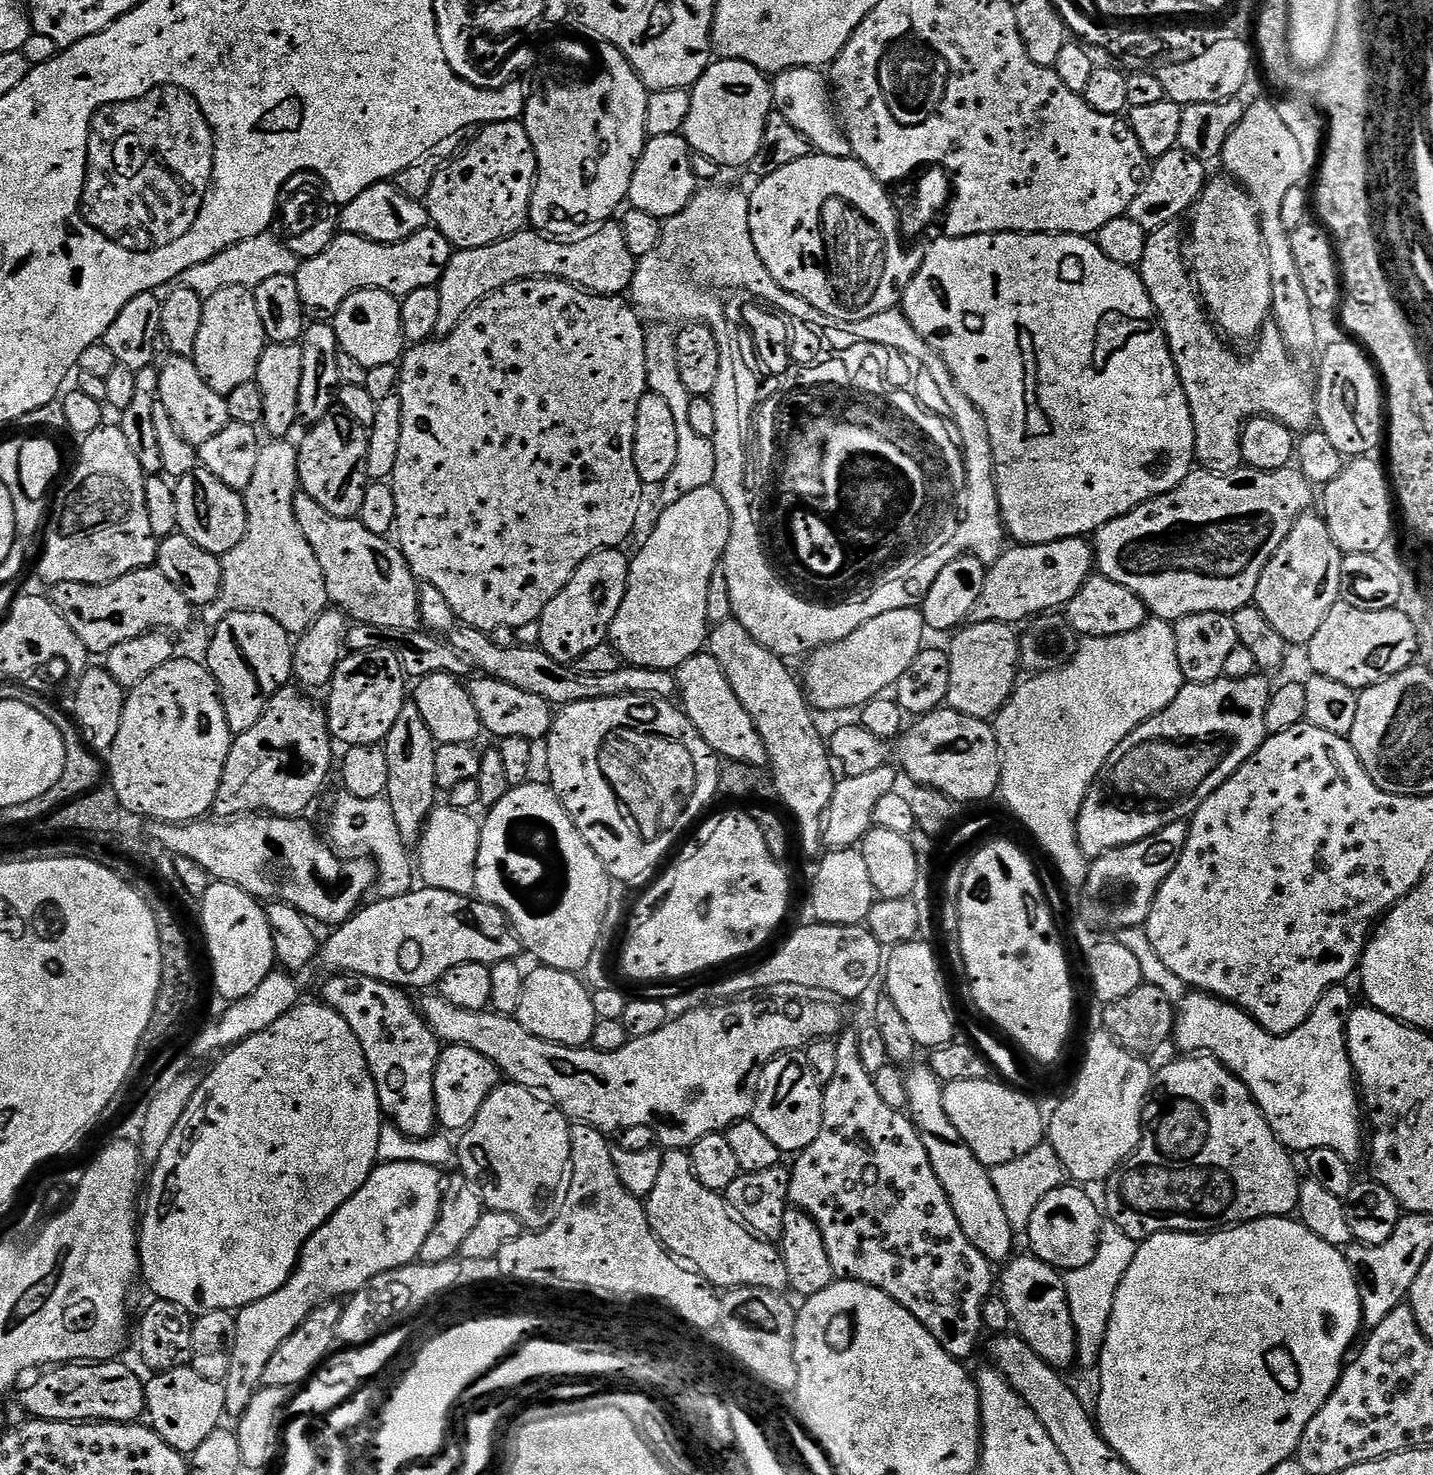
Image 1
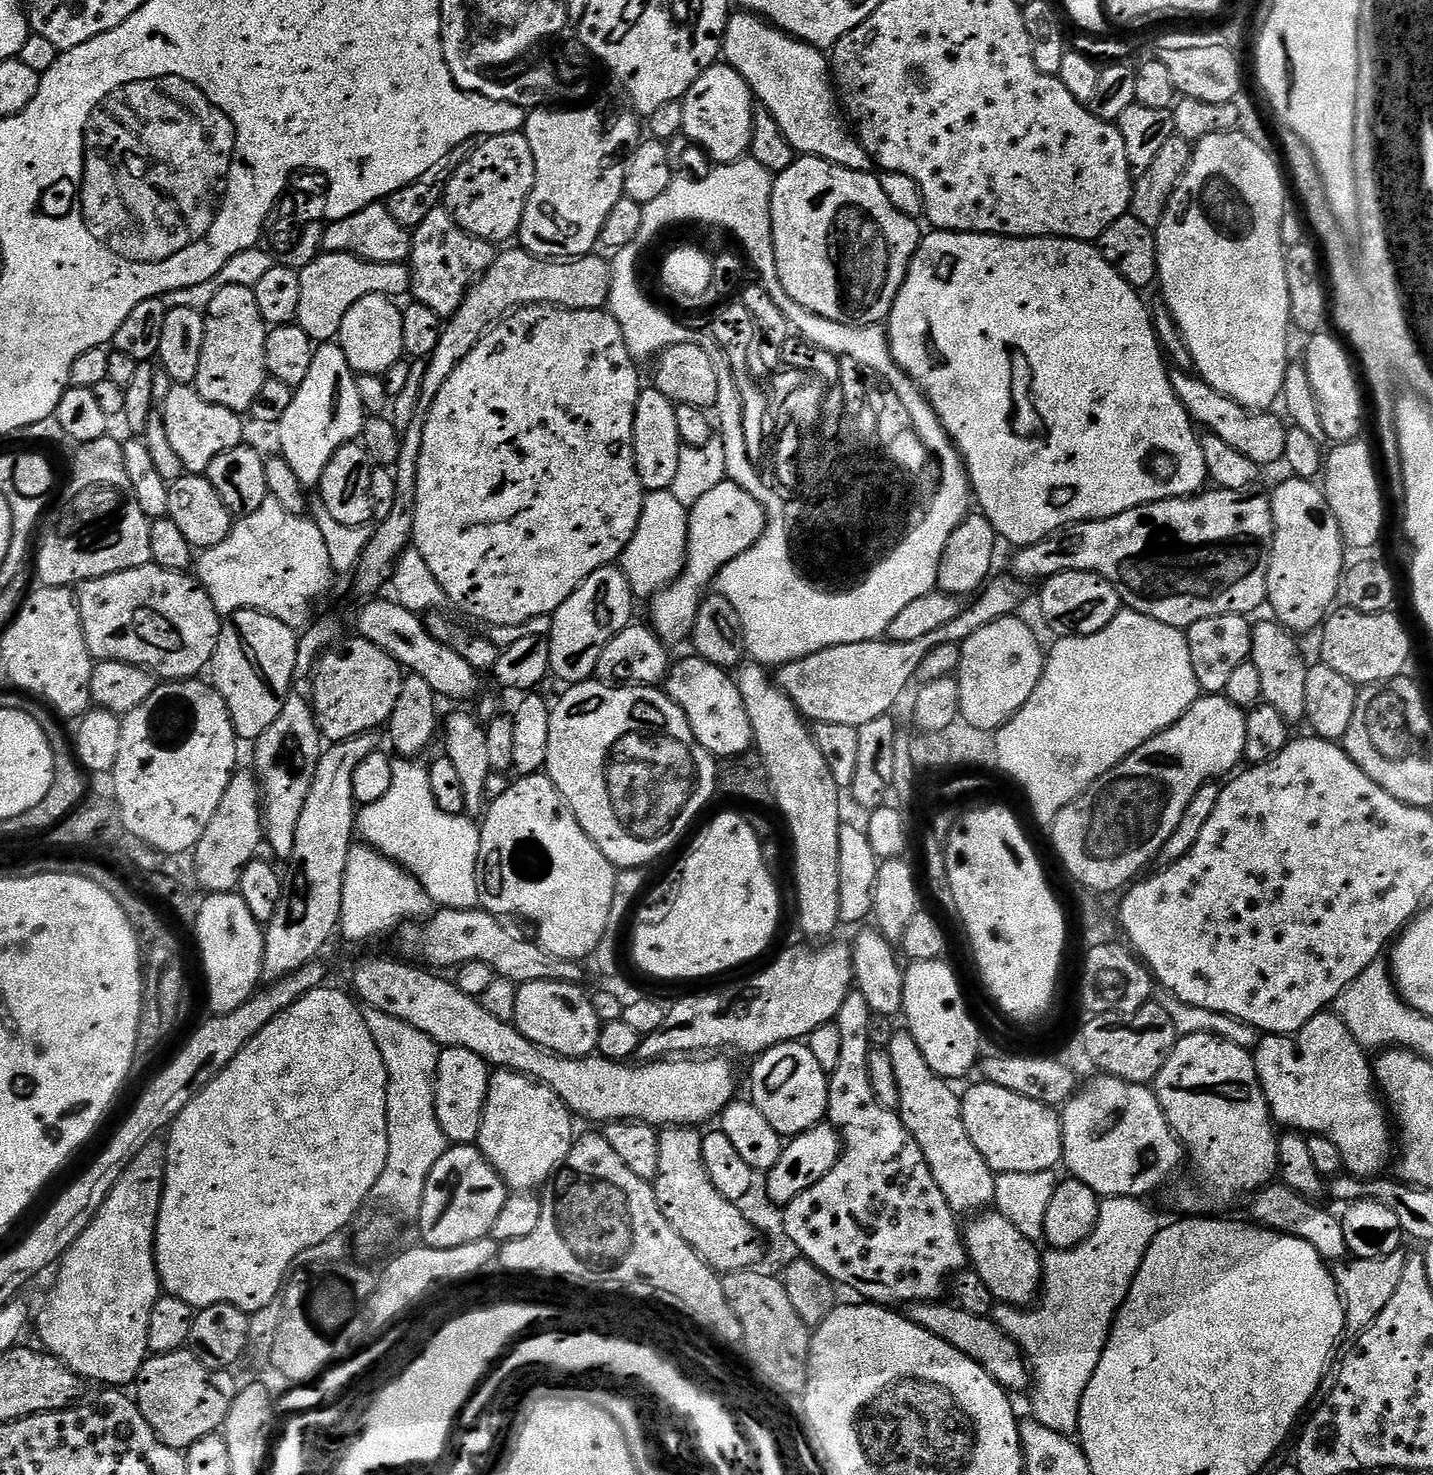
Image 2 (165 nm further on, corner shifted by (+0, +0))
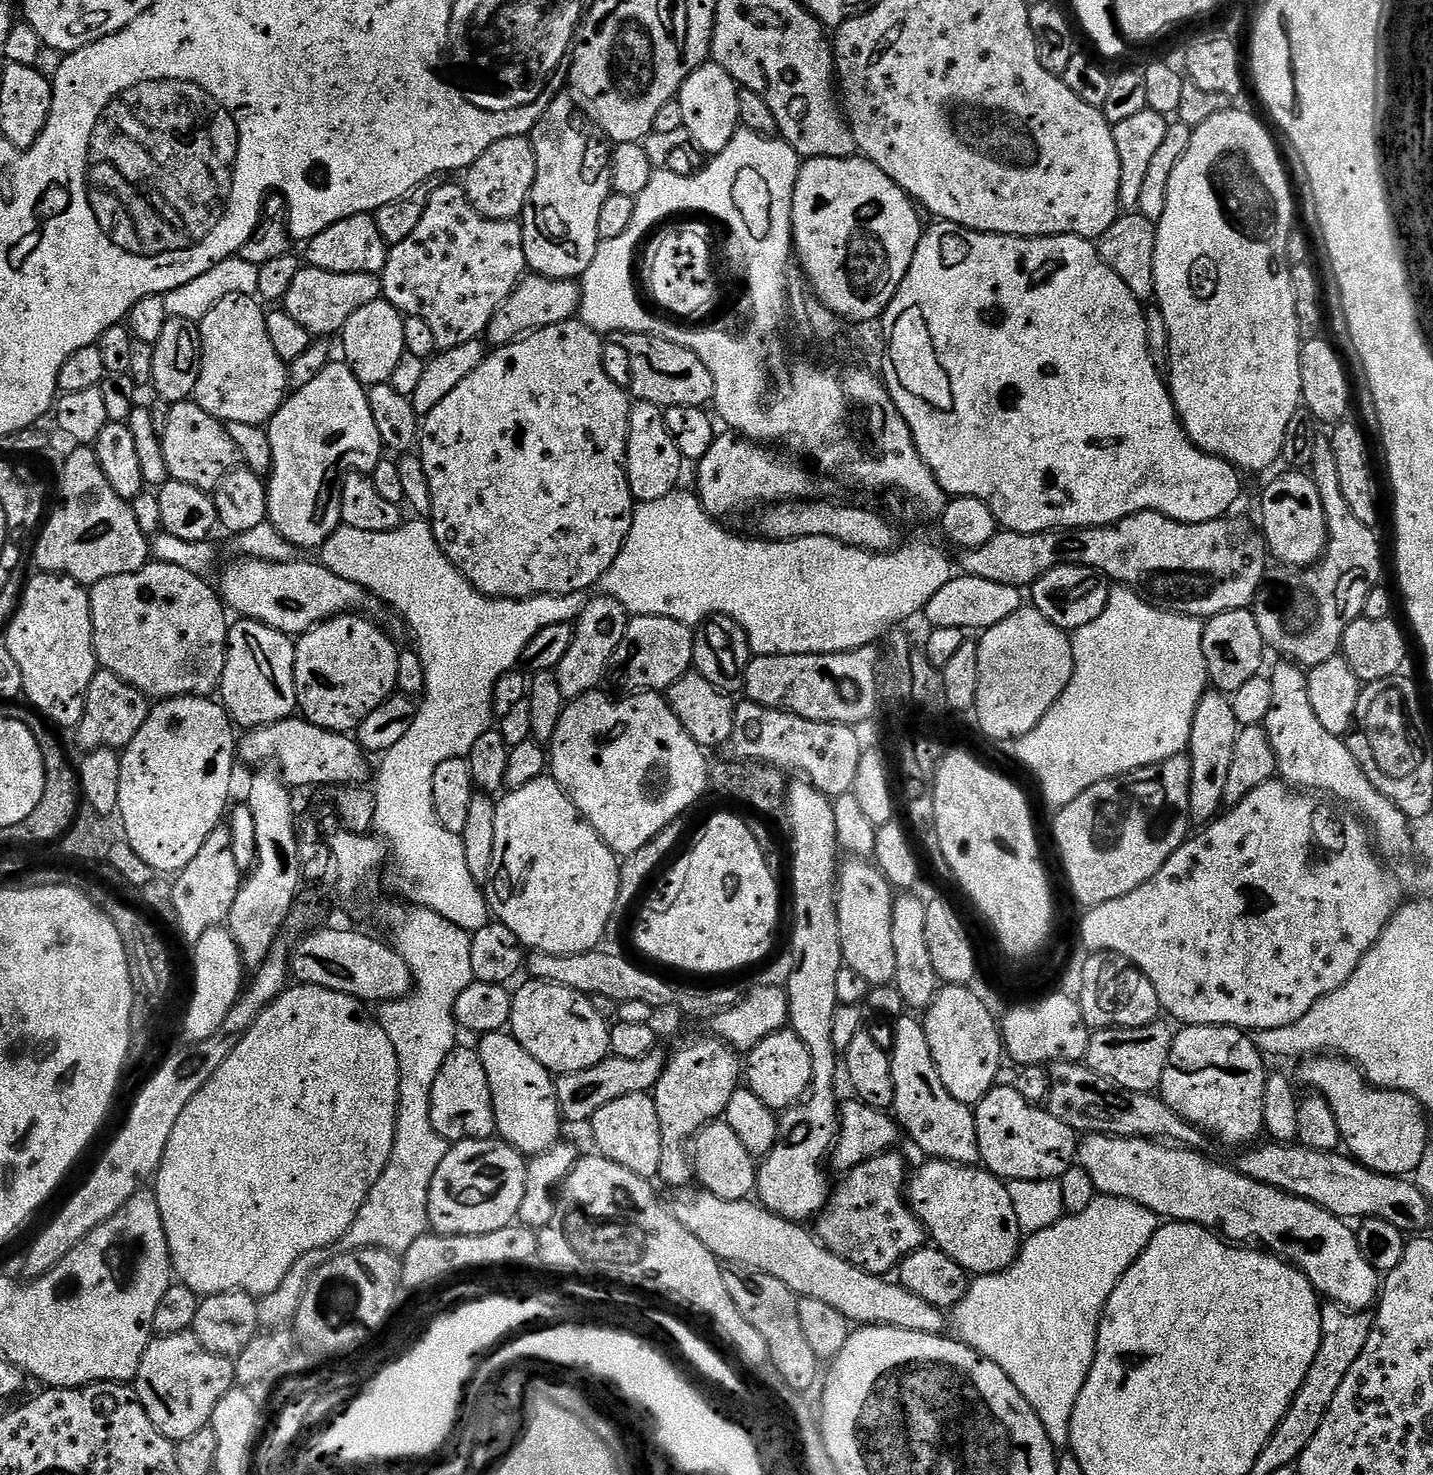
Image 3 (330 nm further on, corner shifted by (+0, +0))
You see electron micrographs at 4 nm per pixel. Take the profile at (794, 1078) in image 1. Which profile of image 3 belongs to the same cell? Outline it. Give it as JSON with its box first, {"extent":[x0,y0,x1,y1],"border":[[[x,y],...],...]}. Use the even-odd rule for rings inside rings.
{"extent":[746,1030,812,1110],"border":[[[781,1030],[751,1049],[746,1056],[746,1084],[773,1110],[799,1104],[807,1096],[808,1087],[812,1084],[812,1059],[798,1034],[791,1030]]]}

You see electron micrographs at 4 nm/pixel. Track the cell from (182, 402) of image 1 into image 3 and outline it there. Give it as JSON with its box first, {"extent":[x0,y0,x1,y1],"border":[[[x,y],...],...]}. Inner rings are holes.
{"extent":[160,398,238,493],"border":[[[192,398],[180,400],[167,411],[168,417],[162,420],[160,441],[169,477],[211,493],[218,482],[222,482],[222,478],[238,464],[234,440],[230,438],[224,421],[206,414],[206,410],[202,410],[202,406],[198,406]]]}

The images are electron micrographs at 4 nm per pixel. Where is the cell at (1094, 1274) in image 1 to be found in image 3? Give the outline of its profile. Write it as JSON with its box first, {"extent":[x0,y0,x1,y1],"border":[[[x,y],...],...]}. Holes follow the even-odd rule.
{"extent":[954,1194,1161,1450],"border":[[[1098,1194],[1092,1199],[1090,1206],[1086,1206],[1086,1210],[1065,1214],[1058,1222],[1054,1222],[1054,1226],[1046,1226],[1046,1230],[1031,1233],[1021,1243],[1020,1253],[1017,1254],[1016,1260],[1004,1272],[995,1272],[989,1276],[976,1276],[969,1283],[966,1298],[962,1298],[962,1302],[954,1309],[957,1332],[955,1335],[963,1343],[970,1345],[978,1354],[990,1358],[990,1362],[994,1362],[994,1366],[998,1366],[1002,1370],[1002,1374],[1006,1374],[1006,1378],[1010,1378],[1010,1382],[1014,1382],[1014,1386],[1018,1386],[1022,1398],[1026,1398],[1026,1402],[1030,1402],[1034,1414],[1038,1414],[1042,1426],[1046,1426],[1046,1434],[1057,1450],[1069,1447],[1070,1422],[1074,1418],[1074,1406],[1078,1406],[1078,1394],[1082,1394],[1082,1386],[1086,1386],[1086,1378],[1090,1374],[1090,1366],[1094,1362],[1096,1335],[1100,1329],[1100,1320],[1104,1317],[1106,1302],[1110,1298],[1110,1294],[1114,1294],[1114,1286],[1118,1286],[1118,1282],[1124,1277],[1126,1270],[1130,1270],[1130,1266],[1143,1254],[1146,1246],[1150,1246],[1154,1234],[1161,1227],[1161,1217],[1156,1216],[1154,1210],[1150,1210],[1138,1202],[1130,1202],[1126,1198]]]}

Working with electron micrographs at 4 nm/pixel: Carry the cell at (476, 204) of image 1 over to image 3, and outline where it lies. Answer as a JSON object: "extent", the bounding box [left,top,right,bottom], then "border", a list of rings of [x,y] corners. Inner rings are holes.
{"extent":[462,136,536,220],"border":[[[528,136],[502,138],[502,142],[494,142],[494,146],[463,173],[462,187],[478,214],[491,220],[514,220],[523,213],[535,177],[536,159],[531,139]]]}

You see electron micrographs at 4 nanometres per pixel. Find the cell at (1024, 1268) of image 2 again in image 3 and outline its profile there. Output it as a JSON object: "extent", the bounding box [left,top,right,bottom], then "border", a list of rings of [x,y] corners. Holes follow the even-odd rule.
{"extent":[906,1159,1022,1276],"border":[[[933,1159],[924,1163],[928,1164],[913,1176],[911,1173],[906,1195],[912,1213],[924,1223],[931,1243],[970,1274],[989,1276],[1004,1272],[1016,1260],[1022,1243],[1007,1183],[980,1166]]]}

